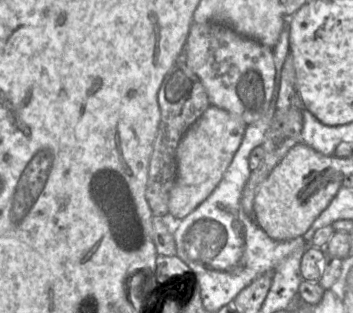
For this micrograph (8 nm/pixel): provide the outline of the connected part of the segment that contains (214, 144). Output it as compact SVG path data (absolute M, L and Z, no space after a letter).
M210 105L188 128L176 148L176 180L170 191L168 215L159 216L168 220L182 220L194 211L216 188L221 181L233 156L239 148L247 124L236 114Z

